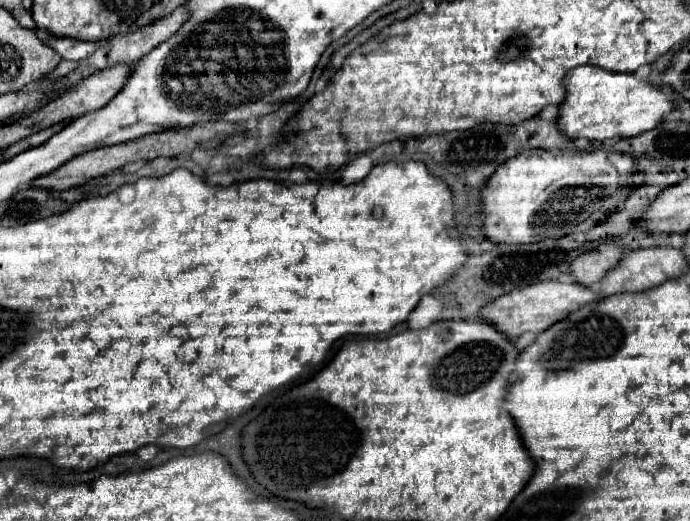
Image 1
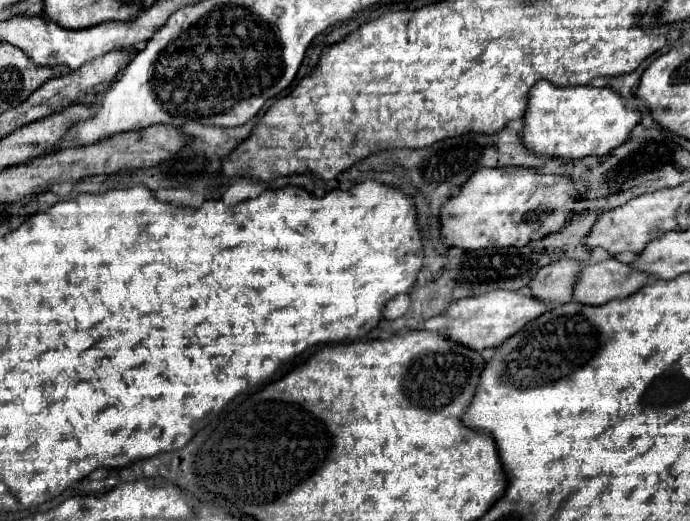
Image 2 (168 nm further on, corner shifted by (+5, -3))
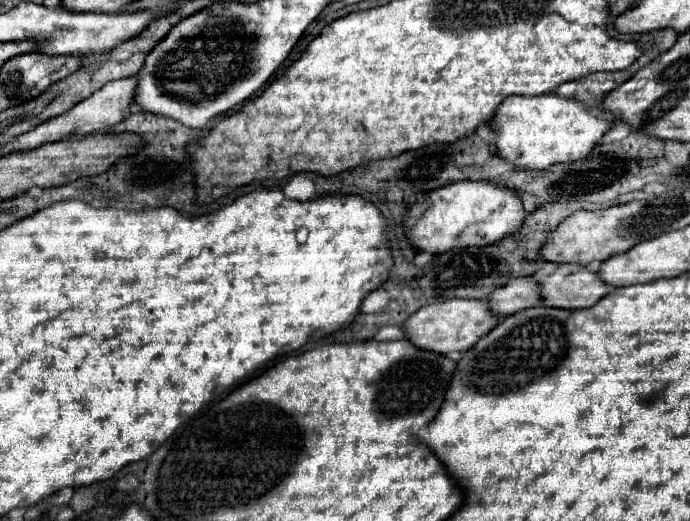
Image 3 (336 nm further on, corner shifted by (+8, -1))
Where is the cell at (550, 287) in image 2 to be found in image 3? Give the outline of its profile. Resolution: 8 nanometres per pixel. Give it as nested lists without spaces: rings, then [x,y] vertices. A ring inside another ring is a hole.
[[[531,277],[509,279],[503,287],[497,287],[493,293],[489,293],[487,301],[489,301],[489,309],[493,309],[497,317],[507,317],[521,309],[541,305],[539,287]]]

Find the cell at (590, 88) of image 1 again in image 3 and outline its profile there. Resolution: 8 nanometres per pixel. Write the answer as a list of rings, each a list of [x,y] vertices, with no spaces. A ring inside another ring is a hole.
[[[551,93],[535,97],[507,97],[491,119],[491,129],[497,133],[497,139],[493,141],[495,153],[513,163],[515,169],[547,169],[555,163],[585,159],[609,127],[611,121],[591,115],[583,103]]]

